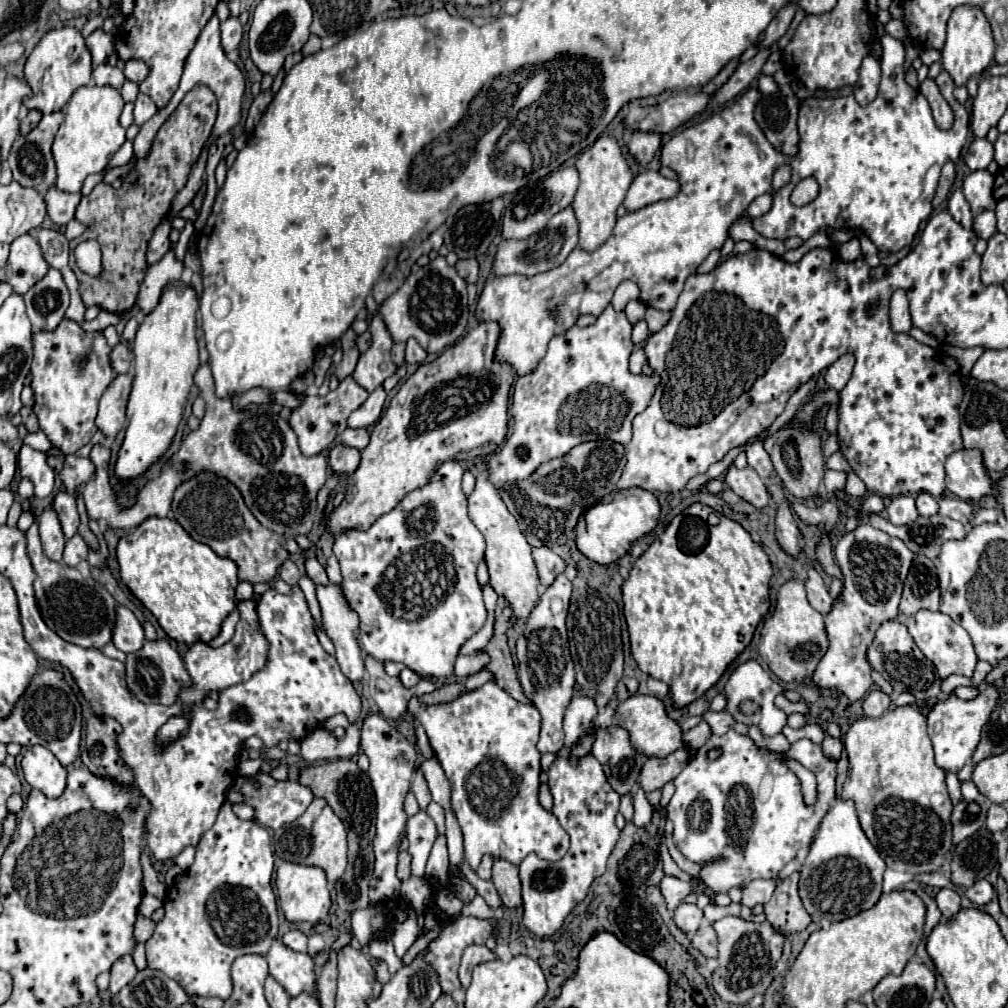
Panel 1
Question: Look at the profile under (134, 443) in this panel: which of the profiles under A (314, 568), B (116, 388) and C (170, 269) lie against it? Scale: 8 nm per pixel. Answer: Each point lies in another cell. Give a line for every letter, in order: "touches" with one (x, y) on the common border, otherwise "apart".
A: apart
B: touches (128, 399)
C: touches (159, 298)

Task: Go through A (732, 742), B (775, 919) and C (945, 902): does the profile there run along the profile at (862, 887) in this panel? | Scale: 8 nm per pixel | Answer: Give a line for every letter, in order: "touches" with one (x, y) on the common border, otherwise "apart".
A: touches (820, 822)
B: touches (800, 898)
C: apart

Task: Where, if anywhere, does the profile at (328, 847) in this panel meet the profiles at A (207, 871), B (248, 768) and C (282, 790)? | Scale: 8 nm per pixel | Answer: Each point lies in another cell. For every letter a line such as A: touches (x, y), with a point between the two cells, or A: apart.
A: touches (272, 844)
B: apart
C: touches (296, 818)

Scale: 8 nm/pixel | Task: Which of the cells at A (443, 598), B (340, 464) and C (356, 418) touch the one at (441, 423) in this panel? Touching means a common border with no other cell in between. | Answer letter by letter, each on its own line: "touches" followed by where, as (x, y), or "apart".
A: touches (399, 501)
B: touches (358, 464)
C: touches (377, 421)

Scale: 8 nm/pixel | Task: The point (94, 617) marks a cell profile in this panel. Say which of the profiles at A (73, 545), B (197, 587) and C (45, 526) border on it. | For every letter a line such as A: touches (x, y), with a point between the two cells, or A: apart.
A: touches (69, 565)
B: apart
C: touches (47, 555)

